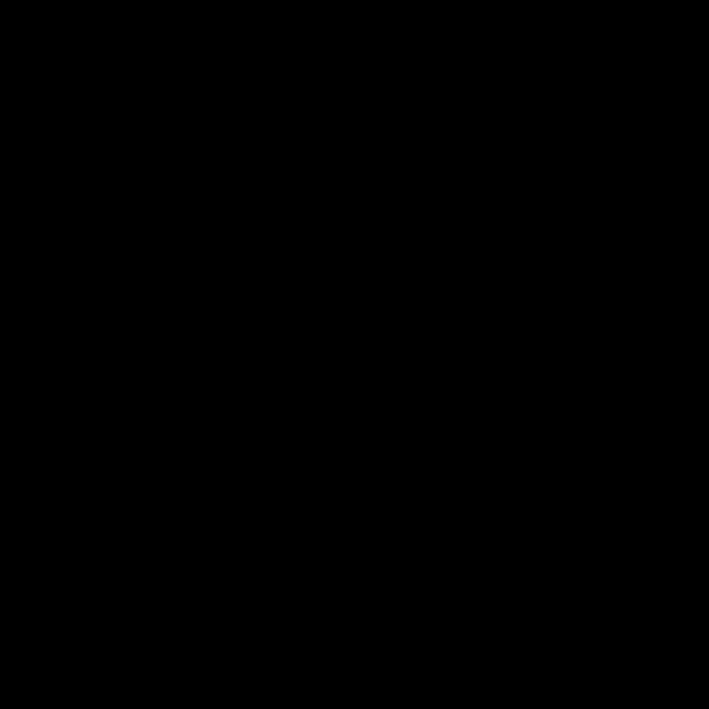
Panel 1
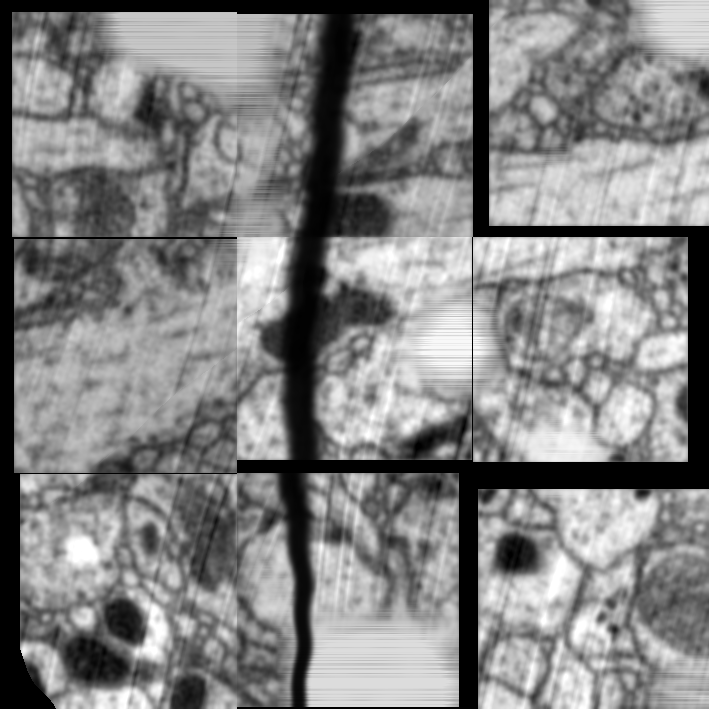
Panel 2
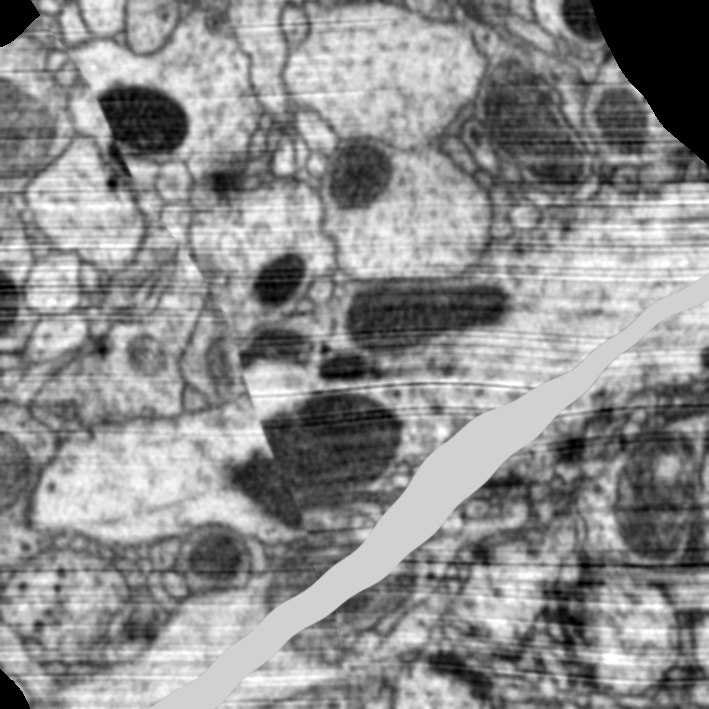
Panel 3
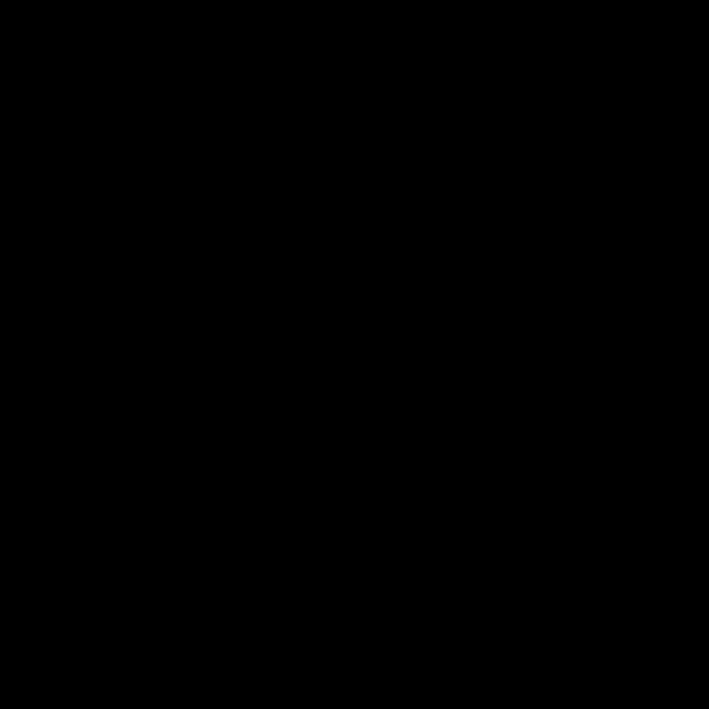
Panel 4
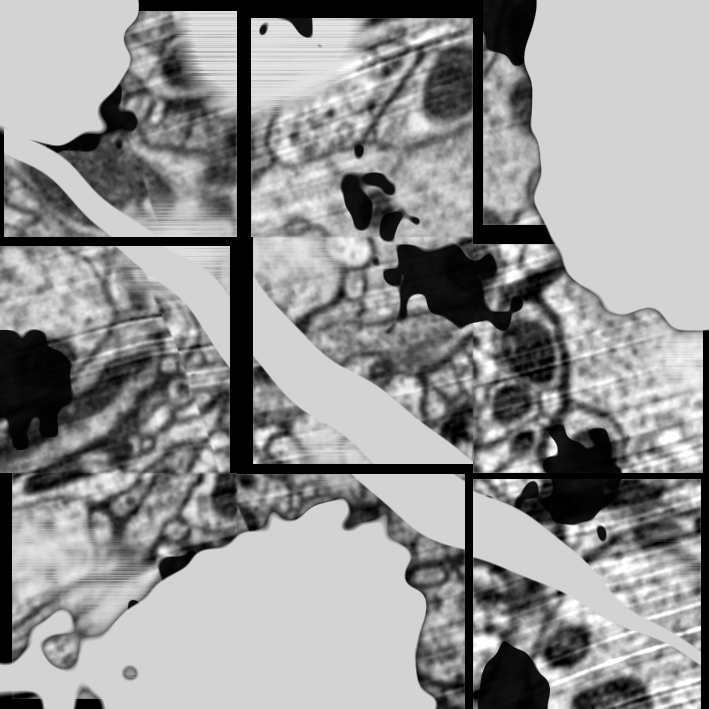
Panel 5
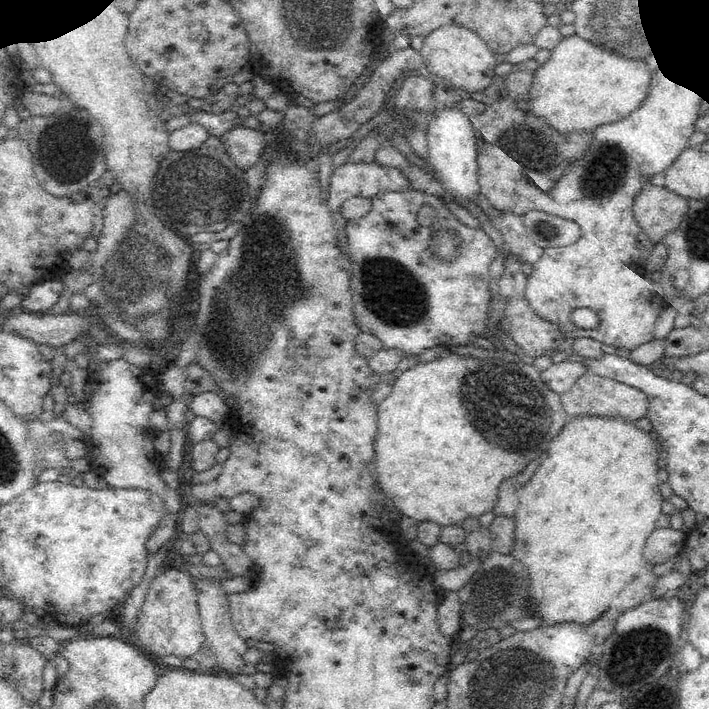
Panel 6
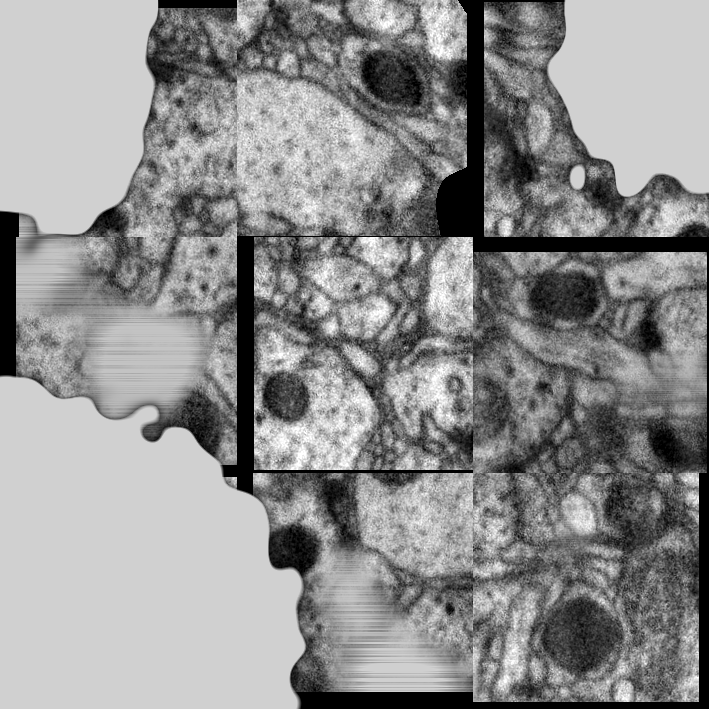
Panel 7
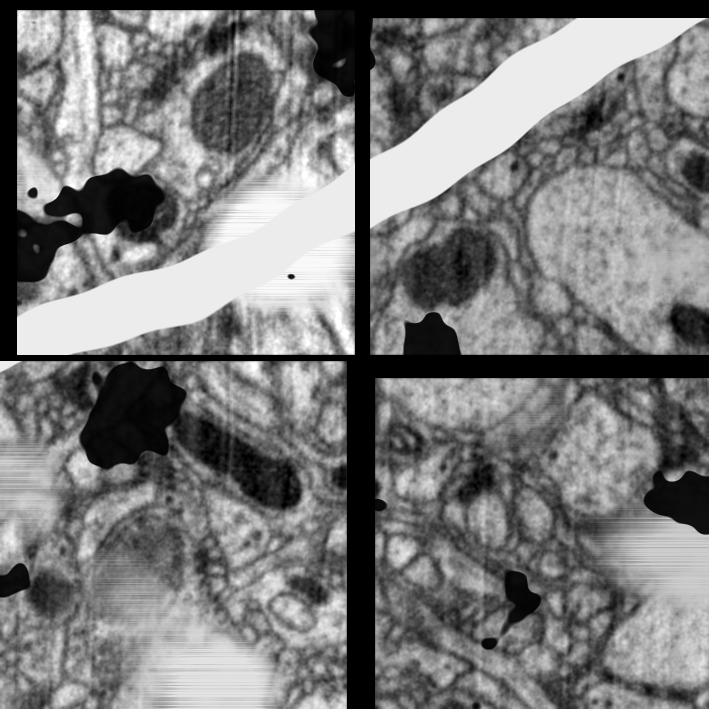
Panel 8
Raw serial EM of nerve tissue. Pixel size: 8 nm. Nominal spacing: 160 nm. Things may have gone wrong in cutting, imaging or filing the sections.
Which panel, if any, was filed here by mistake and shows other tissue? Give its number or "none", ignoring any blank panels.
5

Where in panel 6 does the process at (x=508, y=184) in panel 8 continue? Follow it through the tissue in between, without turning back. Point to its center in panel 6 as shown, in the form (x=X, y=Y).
(x=592, y=394)

